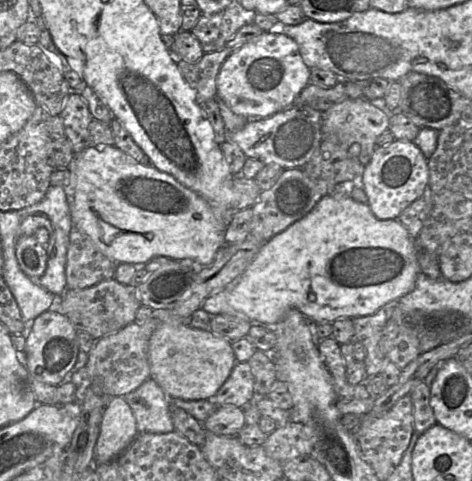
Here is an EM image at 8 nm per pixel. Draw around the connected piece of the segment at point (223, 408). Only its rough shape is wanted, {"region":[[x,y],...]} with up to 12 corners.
{"region":[[219,405],[203,422],[206,431],[236,437],[246,425],[243,409]]}

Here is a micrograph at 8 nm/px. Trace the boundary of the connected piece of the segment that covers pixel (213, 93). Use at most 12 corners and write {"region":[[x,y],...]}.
{"region":[[224,47],[196,63],[176,59],[199,105],[217,97]]}

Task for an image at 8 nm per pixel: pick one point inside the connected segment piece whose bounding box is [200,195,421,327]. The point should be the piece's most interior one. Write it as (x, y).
(339, 261)

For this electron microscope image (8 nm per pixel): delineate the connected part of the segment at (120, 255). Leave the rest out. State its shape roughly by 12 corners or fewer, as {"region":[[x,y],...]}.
{"region":[[115,145],[73,176],[72,226],[114,263],[207,267],[227,226]]}

